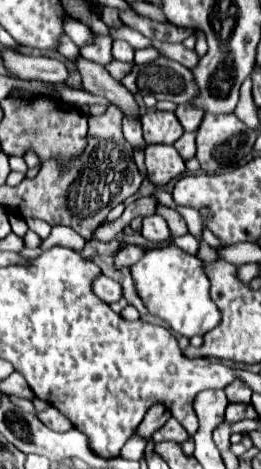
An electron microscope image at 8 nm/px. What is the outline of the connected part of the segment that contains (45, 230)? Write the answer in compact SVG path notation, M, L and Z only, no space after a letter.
M27 220L27 224L29 224L29 230L33 230L41 240L45 240L45 238L49 236L49 232L51 232L51 226L49 226L47 222L41 222L41 220Z

